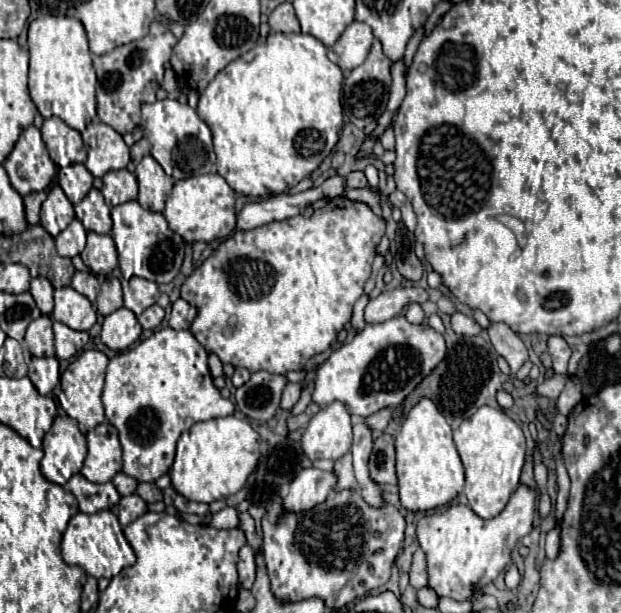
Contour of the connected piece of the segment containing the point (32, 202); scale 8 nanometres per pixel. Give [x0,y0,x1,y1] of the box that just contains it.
[23,190,49,224]

